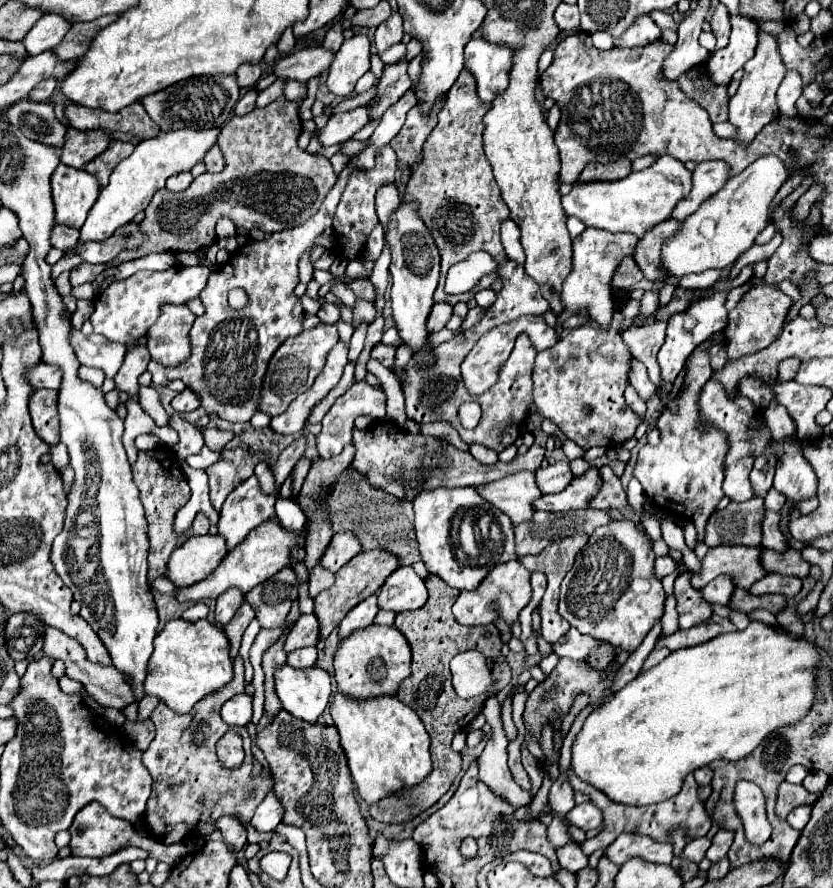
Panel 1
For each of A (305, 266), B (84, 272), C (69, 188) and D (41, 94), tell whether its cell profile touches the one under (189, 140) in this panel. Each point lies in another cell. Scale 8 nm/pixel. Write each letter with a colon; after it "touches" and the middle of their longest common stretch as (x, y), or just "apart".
A: apart
B: touches (151, 198)
C: touches (90, 208)
D: apart

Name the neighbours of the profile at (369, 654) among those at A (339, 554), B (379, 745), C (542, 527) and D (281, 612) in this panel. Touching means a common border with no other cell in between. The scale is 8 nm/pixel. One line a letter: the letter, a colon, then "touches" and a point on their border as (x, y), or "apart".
A: apart
B: touches (366, 698)
C: apart
D: apart

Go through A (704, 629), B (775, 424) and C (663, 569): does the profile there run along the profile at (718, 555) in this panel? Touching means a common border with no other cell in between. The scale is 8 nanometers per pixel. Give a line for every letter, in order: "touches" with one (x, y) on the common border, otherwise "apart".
A: apart
B: apart
C: apart

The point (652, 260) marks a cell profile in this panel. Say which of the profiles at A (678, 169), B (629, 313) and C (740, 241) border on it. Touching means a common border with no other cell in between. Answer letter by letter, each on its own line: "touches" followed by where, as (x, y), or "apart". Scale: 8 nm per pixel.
A: touches (654, 226)
B: apart
C: touches (662, 248)

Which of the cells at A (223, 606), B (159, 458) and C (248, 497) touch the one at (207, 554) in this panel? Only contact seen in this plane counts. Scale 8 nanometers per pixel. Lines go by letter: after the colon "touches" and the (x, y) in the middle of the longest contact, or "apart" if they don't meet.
A: apart
B: touches (181, 545)
C: touches (224, 539)

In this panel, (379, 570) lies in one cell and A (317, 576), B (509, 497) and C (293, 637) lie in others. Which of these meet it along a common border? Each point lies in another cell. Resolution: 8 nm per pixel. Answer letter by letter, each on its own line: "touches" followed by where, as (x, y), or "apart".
A: touches (327, 588)
B: apart
C: touches (318, 623)

